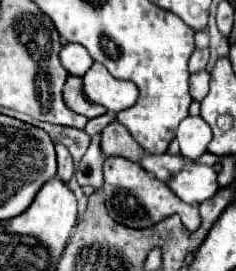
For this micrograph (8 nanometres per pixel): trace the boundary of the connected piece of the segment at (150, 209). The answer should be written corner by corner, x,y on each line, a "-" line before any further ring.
108,157
104,161
104,187
102,189
106,195
108,215
120,225
142,229
148,225
156,225
158,221
170,217
170,215
180,215
182,225
188,231
196,231
200,227
198,207
178,201
178,197
174,197
174,193
166,191
166,183
162,183
154,175
146,173
138,163
126,161
122,157

